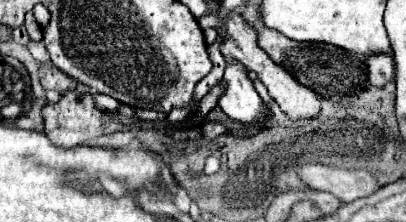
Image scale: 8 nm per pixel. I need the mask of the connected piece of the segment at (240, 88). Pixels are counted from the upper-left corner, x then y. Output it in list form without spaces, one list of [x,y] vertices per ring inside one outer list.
[[[226,64],[224,82],[228,84],[228,92],[220,100],[222,112],[234,122],[254,126],[266,118],[266,106],[258,96],[254,84],[248,80],[242,64],[230,66]]]

